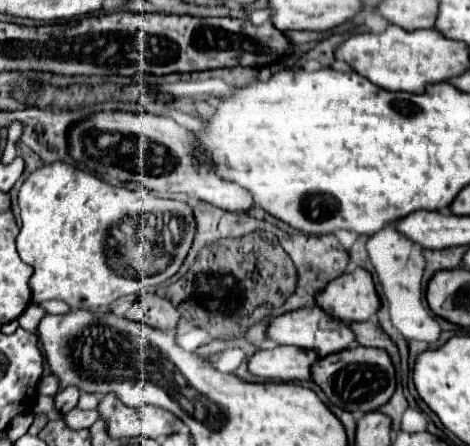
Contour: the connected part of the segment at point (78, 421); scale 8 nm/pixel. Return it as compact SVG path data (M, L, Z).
M73 408L71 412L67 412L65 416L65 422L69 428L73 430L81 430L81 428L89 428L97 418L97 410L81 410L81 408Z

